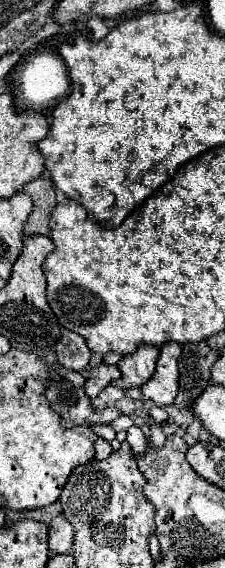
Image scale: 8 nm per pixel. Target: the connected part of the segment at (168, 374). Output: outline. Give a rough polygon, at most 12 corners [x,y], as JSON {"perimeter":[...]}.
{"perimeter":[[179,343],[161,347],[153,377],[141,387],[157,405],[171,405],[179,383]]}

